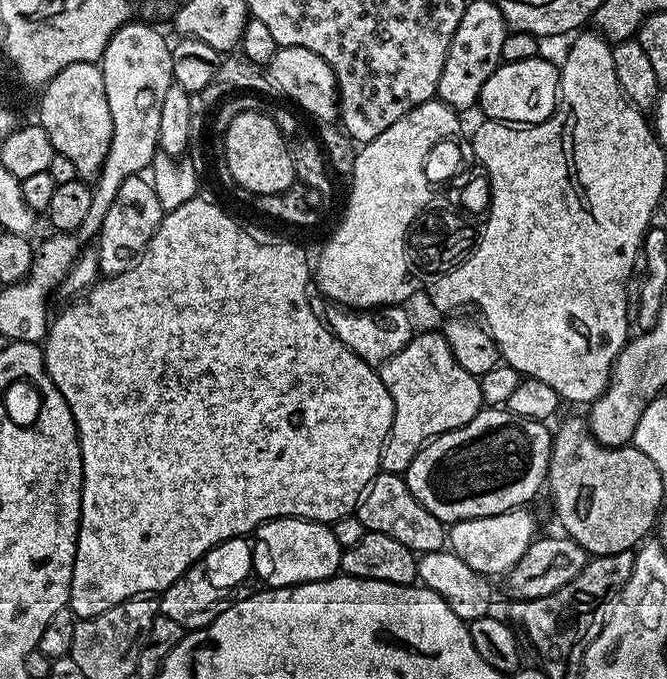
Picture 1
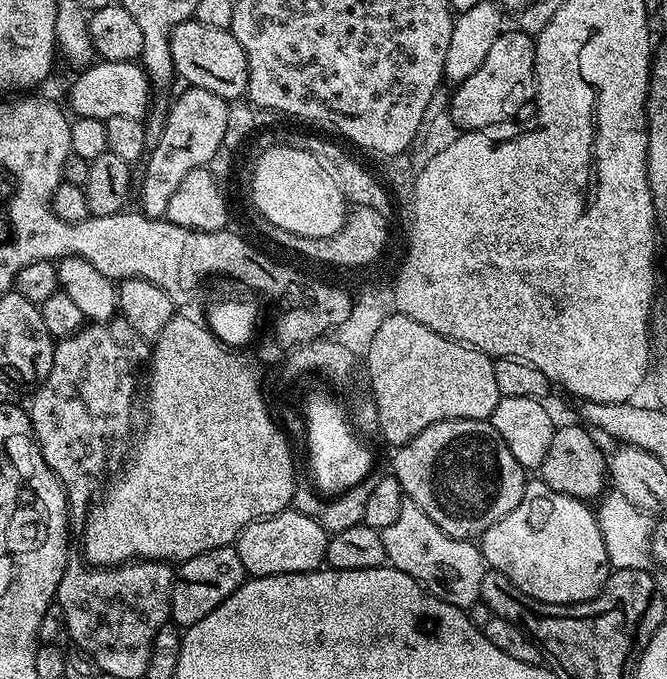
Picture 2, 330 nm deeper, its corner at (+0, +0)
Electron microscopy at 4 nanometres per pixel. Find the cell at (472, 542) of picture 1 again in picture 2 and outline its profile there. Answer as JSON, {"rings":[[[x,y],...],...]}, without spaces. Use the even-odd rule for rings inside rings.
{"rings":[[[539,478],[529,479],[524,486],[522,502],[518,502],[510,514],[498,518],[498,522],[494,522],[494,526],[487,528],[479,537],[478,547],[484,555],[485,565],[491,571],[510,578],[518,590],[530,594],[530,598],[538,598],[538,602],[577,604],[594,598],[608,581],[610,561],[597,513],[588,508],[591,507],[585,501],[562,494]]]}

